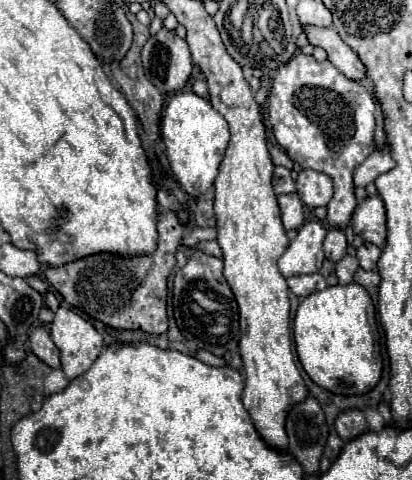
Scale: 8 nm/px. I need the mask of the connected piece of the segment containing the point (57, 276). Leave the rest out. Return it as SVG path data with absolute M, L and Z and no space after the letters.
M173 212L159 214L159 240L155 252L131 260L109 252L91 254L59 268L45 268L45 278L71 308L81 310L111 328L141 328L149 334L163 334L167 332L167 276L175 266L175 252L181 244L183 230L185 228L175 220Z

